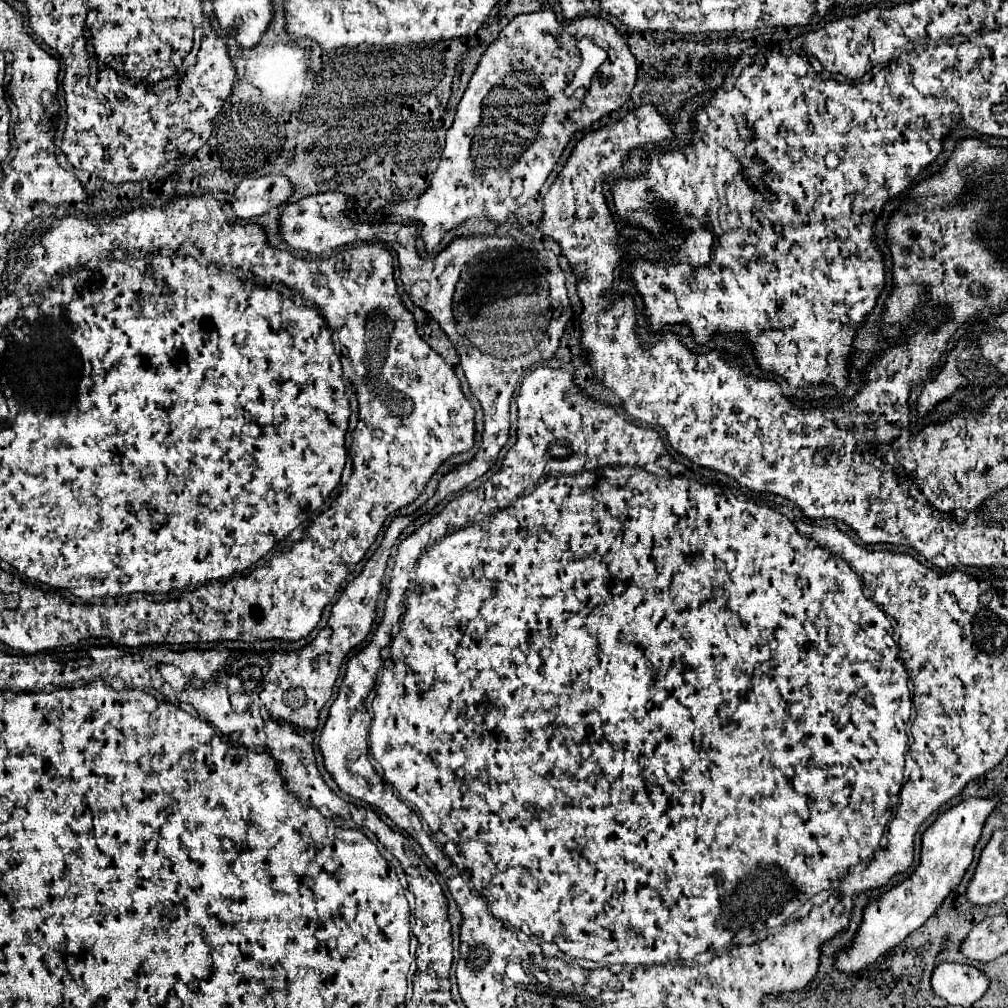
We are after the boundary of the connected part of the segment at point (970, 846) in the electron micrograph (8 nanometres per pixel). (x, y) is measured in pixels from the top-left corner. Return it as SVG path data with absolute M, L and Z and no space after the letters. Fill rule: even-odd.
M993 794L989 798L965 798L957 806L943 812L925 830L919 866L901 884L897 884L895 888L885 892L881 898L869 902L853 946L837 954L835 966L841 972L845 972L845 974L859 972L867 964L875 962L881 954L885 954L887 950L901 944L901 940L905 940L913 930L921 928L937 912L937 908L943 904L943 900L963 880L963 874L967 872L967 868L973 860L973 850L981 836L985 820L999 804L1001 804L1001 800L997 794Z

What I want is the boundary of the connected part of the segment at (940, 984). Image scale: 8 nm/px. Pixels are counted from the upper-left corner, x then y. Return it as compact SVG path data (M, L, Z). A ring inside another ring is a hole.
M941 962L931 978L931 986L937 996L949 1004L971 1006L989 988L989 976L973 964L951 964Z

